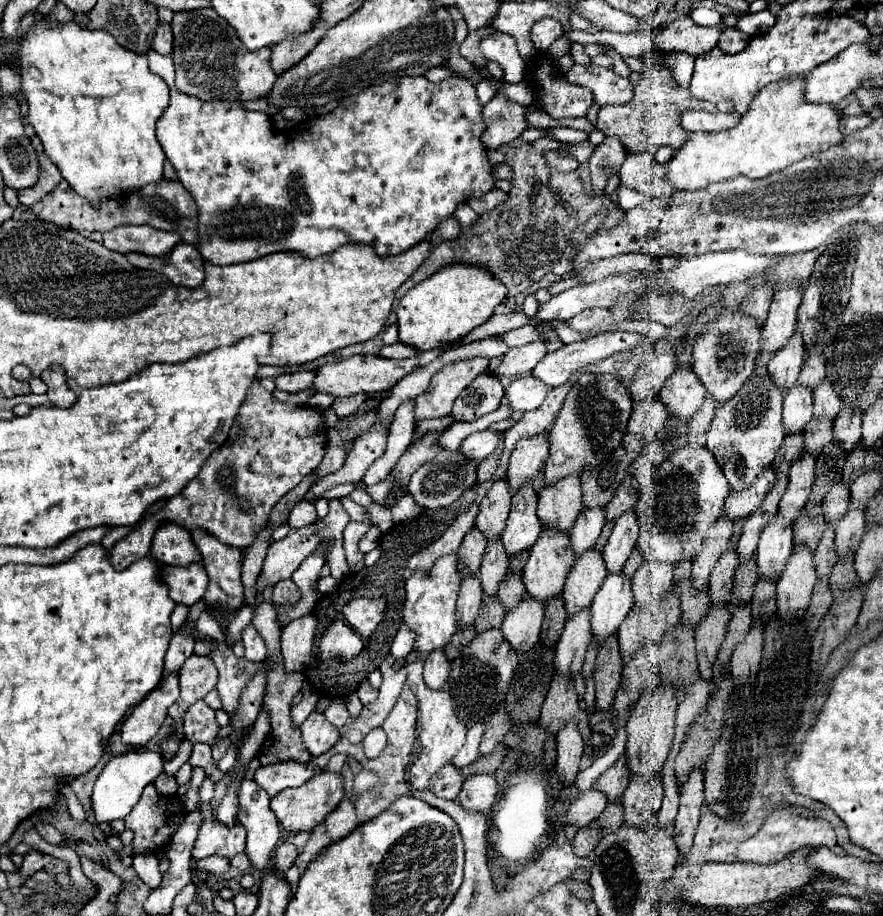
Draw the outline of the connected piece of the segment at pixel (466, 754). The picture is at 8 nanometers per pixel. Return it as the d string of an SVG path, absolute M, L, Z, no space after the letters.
M477 722L469 732L467 732L467 740L463 744L463 748L457 752L457 756L453 756L453 764L457 768L463 768L471 762L477 760L479 756L479 742L481 742L481 736L483 736L483 730L485 730L485 722Z

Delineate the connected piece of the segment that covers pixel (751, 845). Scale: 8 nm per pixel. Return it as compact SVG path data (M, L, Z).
M777 808L767 816L767 820L763 822L761 830L755 836L751 836L749 840L745 840L743 844L737 846L737 858L741 862L769 864L769 862L777 862L777 860L785 858L787 854L791 854L791 852L795 852L797 848L803 848L803 846L811 846L811 848L827 846L831 852L843 854L843 848L837 844L835 832L833 832L833 828L827 820L803 818L803 816L797 816L797 814L789 812L787 808Z

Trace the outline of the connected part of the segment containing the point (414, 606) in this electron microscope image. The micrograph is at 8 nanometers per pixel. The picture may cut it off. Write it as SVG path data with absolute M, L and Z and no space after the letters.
M449 554L449 556L441 556L441 560L437 560L437 564L429 570L429 572L415 572L413 576L409 576L405 580L405 604L403 604L403 620L417 632L417 642L415 642L415 650L419 652L417 658L425 658L429 652L433 652L435 648L443 648L451 636L457 630L457 618L455 618L455 602L457 602L457 592L459 592L459 584L461 584L461 572L457 572L457 554Z

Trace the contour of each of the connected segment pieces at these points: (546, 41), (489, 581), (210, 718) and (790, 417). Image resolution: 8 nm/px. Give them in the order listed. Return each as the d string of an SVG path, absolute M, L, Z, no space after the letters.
M545 18L533 24L531 28L531 40L535 44L537 50L549 50L549 46L553 44L555 38L559 38L563 34L561 22L555 18Z
M487 540L487 548L483 554L483 562L479 568L479 578L481 578L481 586L483 592L487 596L495 596L499 582L503 580L503 576L509 570L509 556L501 544L501 540Z
M197 700L183 716L183 732L189 742L205 742L215 746L219 724L215 720L213 708L205 704L205 700Z
M795 384L793 388L789 388L789 392L785 394L785 400L783 400L785 434L803 430L811 418L813 418L811 390L801 388L801 384Z

